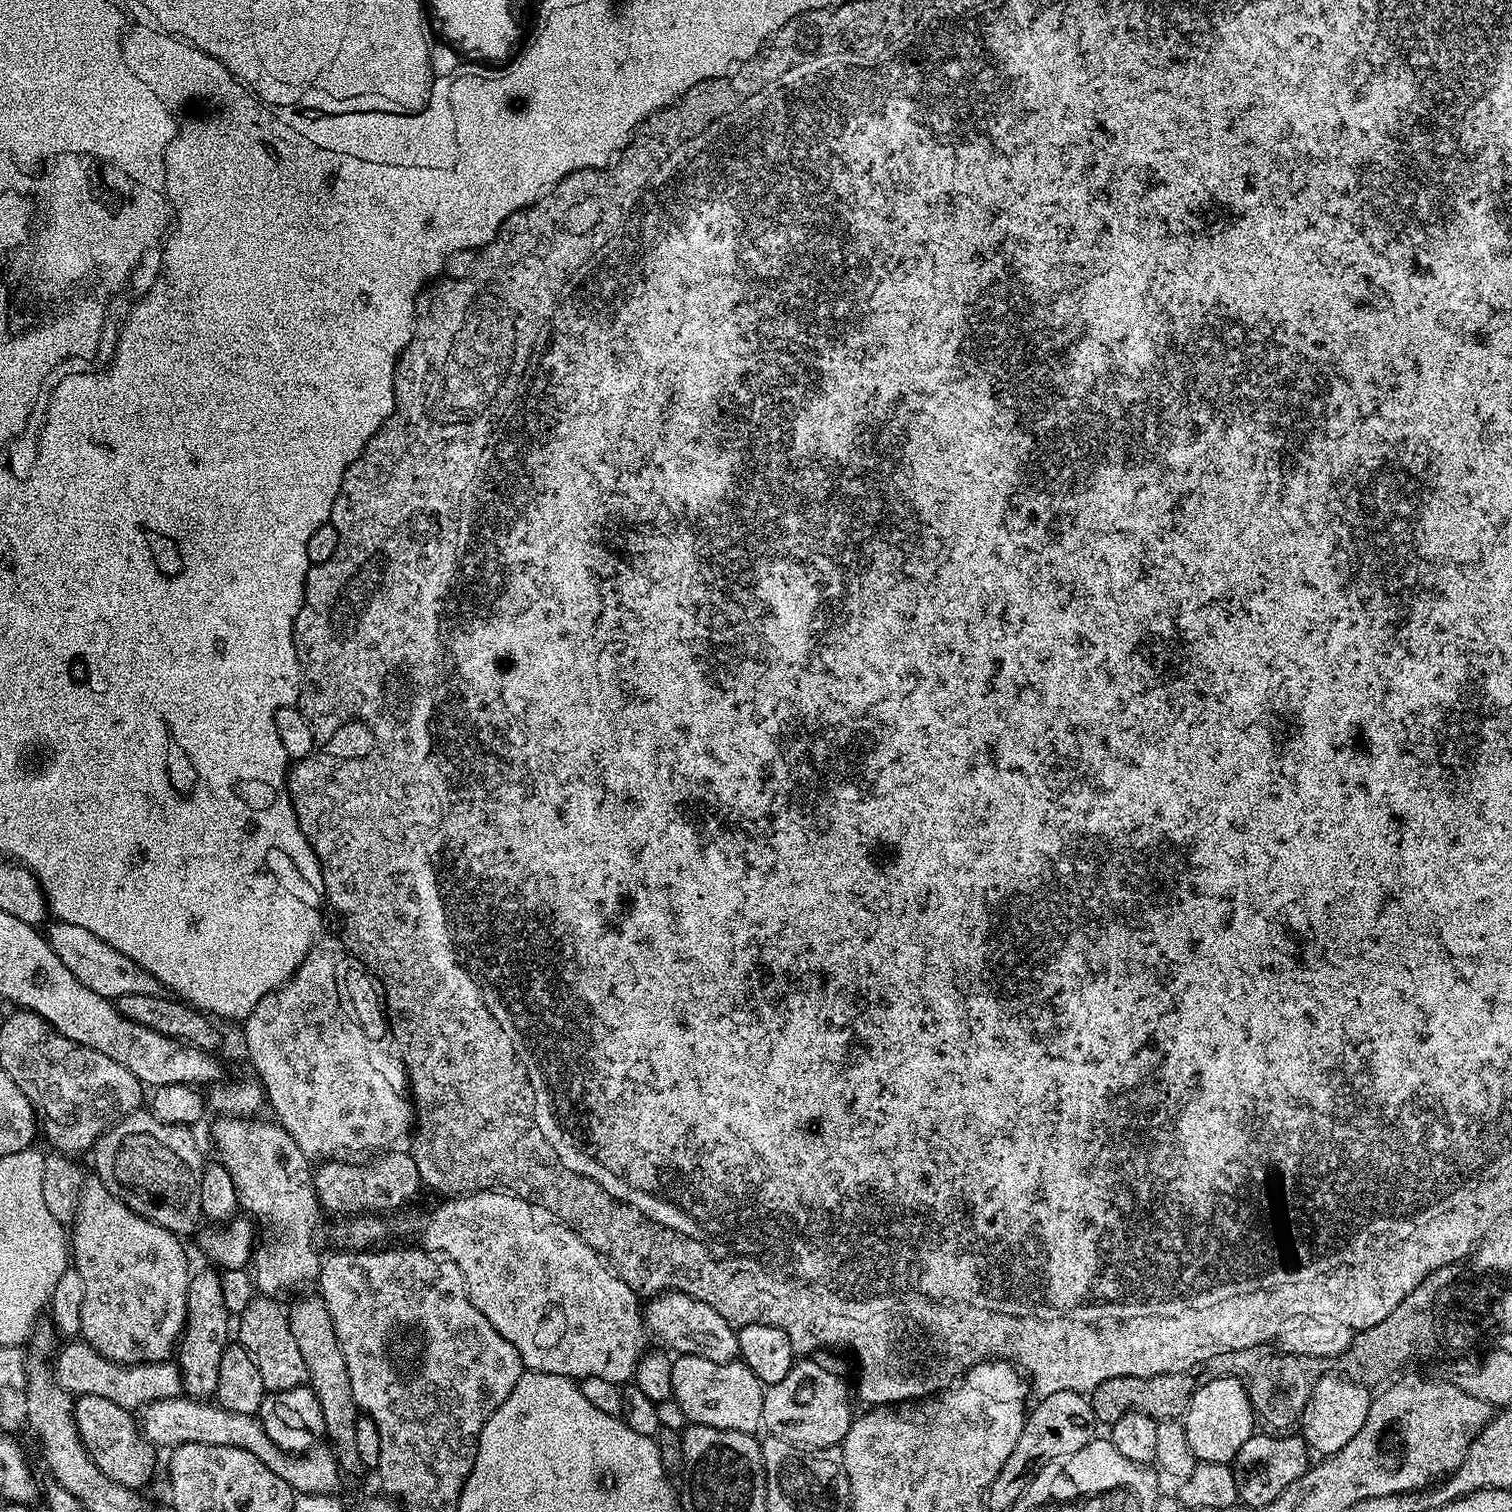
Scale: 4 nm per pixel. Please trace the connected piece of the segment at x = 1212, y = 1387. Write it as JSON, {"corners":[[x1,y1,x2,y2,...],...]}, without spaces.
{"corners":[[1212,1376,1209,1381,1209,1384,1201,1383,1187,1397,1188,1409,1182,1415,1186,1442,1197,1461,1231,1465,1238,1450,1242,1450,1242,1442,1246,1442,1254,1434,1255,1428,1252,1427,1258,1424,1258,1420,1242,1382,1238,1382,1233,1376]]}

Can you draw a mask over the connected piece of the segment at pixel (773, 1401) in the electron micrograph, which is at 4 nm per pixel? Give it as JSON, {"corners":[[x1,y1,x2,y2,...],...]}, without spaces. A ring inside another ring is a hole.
{"corners":[[835,1355,797,1359,782,1382,765,1387,762,1424,771,1435,797,1444,799,1448,835,1448,843,1441,852,1425,854,1411,848,1401,849,1381,847,1384,836,1373,840,1364,832,1356]]}

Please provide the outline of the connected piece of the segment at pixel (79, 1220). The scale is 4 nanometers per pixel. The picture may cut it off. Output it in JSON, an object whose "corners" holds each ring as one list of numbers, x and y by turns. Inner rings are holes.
{"corners":[[95,1174,81,1185,76,1219,70,1225,70,1260,86,1285,80,1336,83,1343,116,1364,158,1364,177,1351,188,1320,190,1267,183,1242,172,1232,171,1227,142,1218,118,1197,111,1196]]}

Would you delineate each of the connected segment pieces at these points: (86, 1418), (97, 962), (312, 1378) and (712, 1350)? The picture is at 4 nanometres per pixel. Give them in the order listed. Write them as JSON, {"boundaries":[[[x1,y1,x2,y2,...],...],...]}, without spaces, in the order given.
{"boundaries":[[[81,1396,75,1401,78,1434,90,1454,90,1458,114,1482,127,1488,143,1489,143,1484,152,1480,156,1468,157,1449,140,1431,137,1417,122,1406,114,1406,107,1398]],[[52,922,47,925,46,935,48,945,54,950,54,954,58,954,58,958,62,958,66,970,70,970,70,974,74,974,74,978,78,978,82,986,90,986,94,994,102,994,113,1002,121,1000,126,994,165,995,166,989,156,977,126,958,126,954,114,950,114,946,102,942,102,938,90,934,90,930,82,930,82,926,73,924]],[[319,1295,304,1296,292,1310,287,1313,290,1333,302,1352,302,1359,309,1372,308,1384,318,1398,318,1406,322,1406,322,1422,324,1436,333,1452,336,1461,345,1473,361,1467,358,1458,358,1446,354,1443,354,1426,361,1416,361,1411,354,1402,354,1390,350,1390,350,1378,346,1374,346,1358,342,1358,340,1344,336,1340,334,1322,330,1318,330,1310]],[[662,1292,643,1305,645,1325,653,1337,656,1336,673,1353,682,1356,697,1356,710,1358,710,1362,731,1364,740,1355,737,1329,718,1314,706,1302,695,1300,684,1292]]]}

